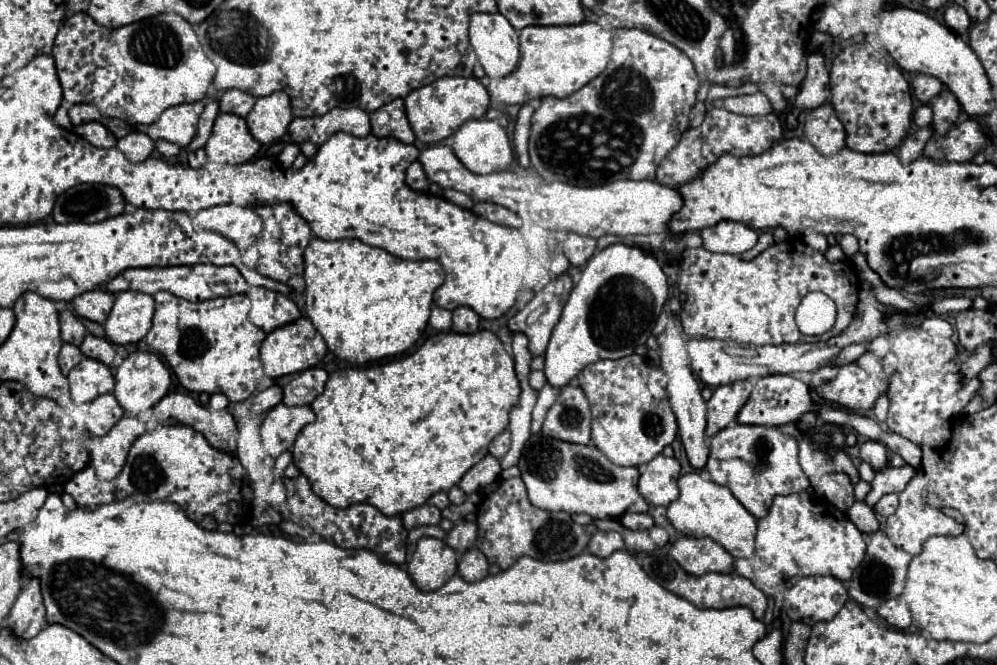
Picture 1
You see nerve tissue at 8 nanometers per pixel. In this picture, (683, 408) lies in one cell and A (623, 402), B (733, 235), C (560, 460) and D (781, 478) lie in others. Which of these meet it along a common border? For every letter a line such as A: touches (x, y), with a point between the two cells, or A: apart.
A: touches (672, 409)
B: apart
C: apart
D: touches (709, 454)

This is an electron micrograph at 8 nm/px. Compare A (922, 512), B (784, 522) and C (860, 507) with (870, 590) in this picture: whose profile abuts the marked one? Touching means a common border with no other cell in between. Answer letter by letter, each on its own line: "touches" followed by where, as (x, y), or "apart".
A: touches (895, 544)
B: touches (860, 562)
C: touches (875, 532)

